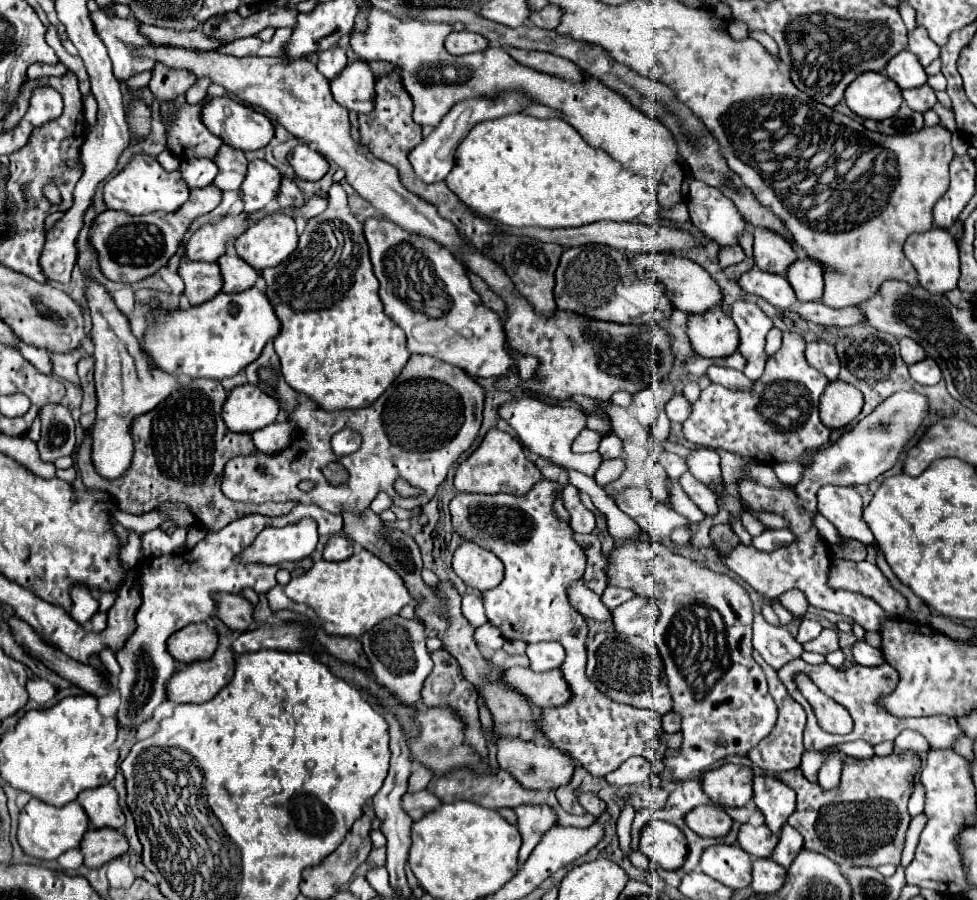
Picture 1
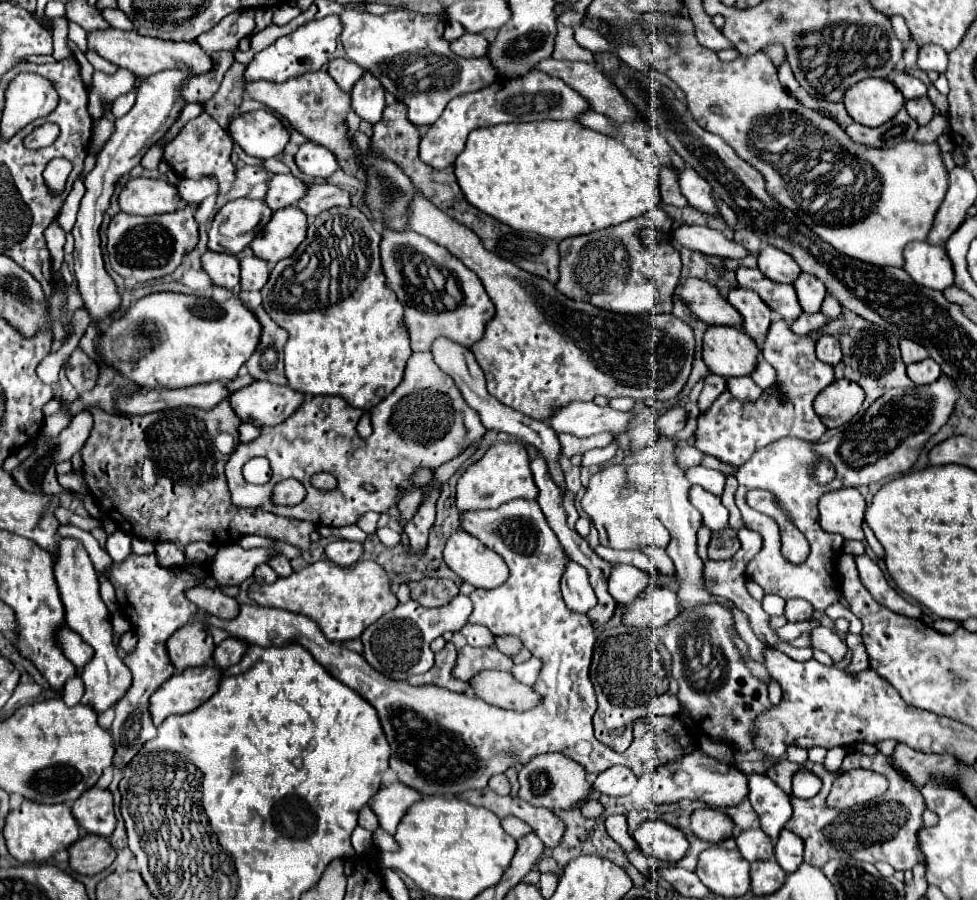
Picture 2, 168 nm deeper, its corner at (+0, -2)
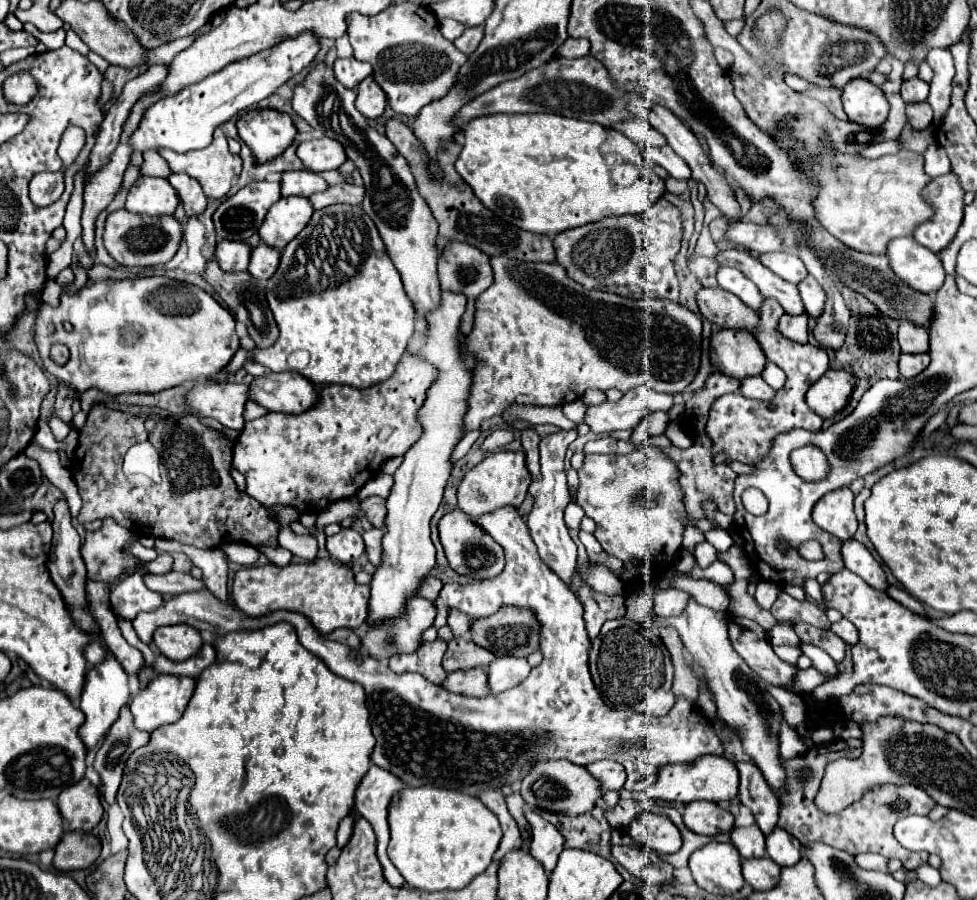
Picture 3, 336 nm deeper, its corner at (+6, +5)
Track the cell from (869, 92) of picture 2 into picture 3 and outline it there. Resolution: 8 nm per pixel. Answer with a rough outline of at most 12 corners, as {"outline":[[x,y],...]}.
{"outline":[[868,79],[842,91],[848,119],[880,127],[890,111],[882,89]]}

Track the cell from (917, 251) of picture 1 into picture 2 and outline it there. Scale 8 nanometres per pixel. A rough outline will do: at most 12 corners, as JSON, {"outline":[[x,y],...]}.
{"outline":[[910,242],[904,270],[920,286],[954,284],[944,246]]}

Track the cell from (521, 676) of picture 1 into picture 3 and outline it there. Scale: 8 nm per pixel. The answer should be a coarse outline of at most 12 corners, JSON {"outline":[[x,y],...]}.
{"outline":[[482,667],[448,673],[442,687],[456,695],[488,695]]}

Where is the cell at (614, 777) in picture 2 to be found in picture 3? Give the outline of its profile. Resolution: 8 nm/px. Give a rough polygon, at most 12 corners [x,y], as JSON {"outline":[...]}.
{"outline":[[614,761],[586,765],[604,789],[622,789],[626,771]]}

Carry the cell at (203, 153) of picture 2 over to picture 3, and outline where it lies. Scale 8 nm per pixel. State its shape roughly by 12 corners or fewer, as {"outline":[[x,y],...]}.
{"outline":[[216,129],[204,149],[160,149],[174,173],[202,185],[208,199],[228,195],[242,171],[240,155],[228,151]]}

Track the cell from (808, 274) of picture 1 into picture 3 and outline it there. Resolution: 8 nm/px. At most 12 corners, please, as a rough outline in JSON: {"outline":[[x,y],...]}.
{"outline":[[808,275],[800,285],[800,297],[810,317],[822,315],[826,293]]}

